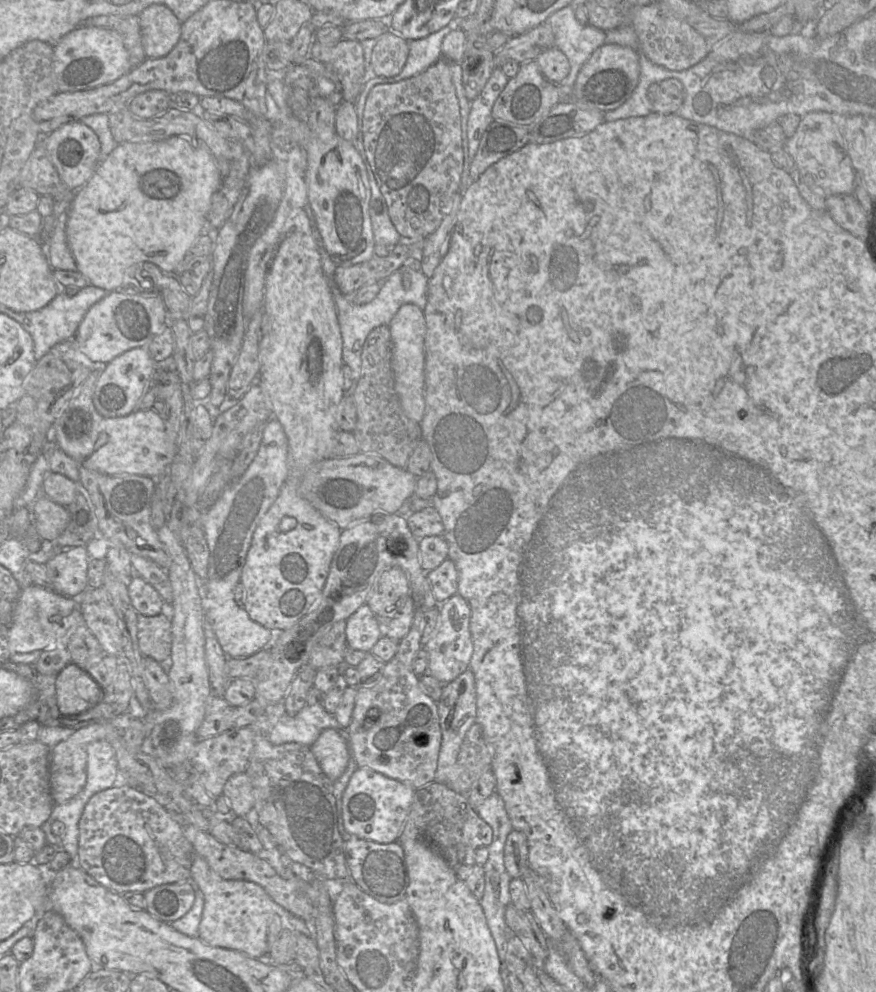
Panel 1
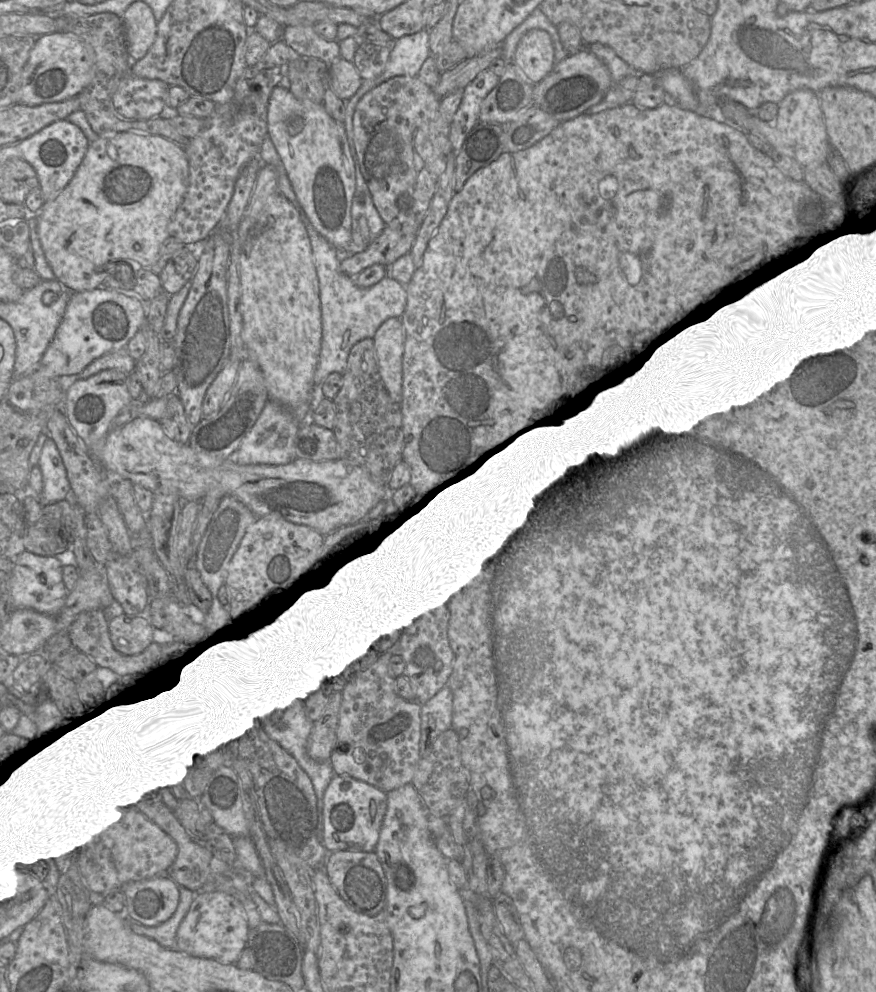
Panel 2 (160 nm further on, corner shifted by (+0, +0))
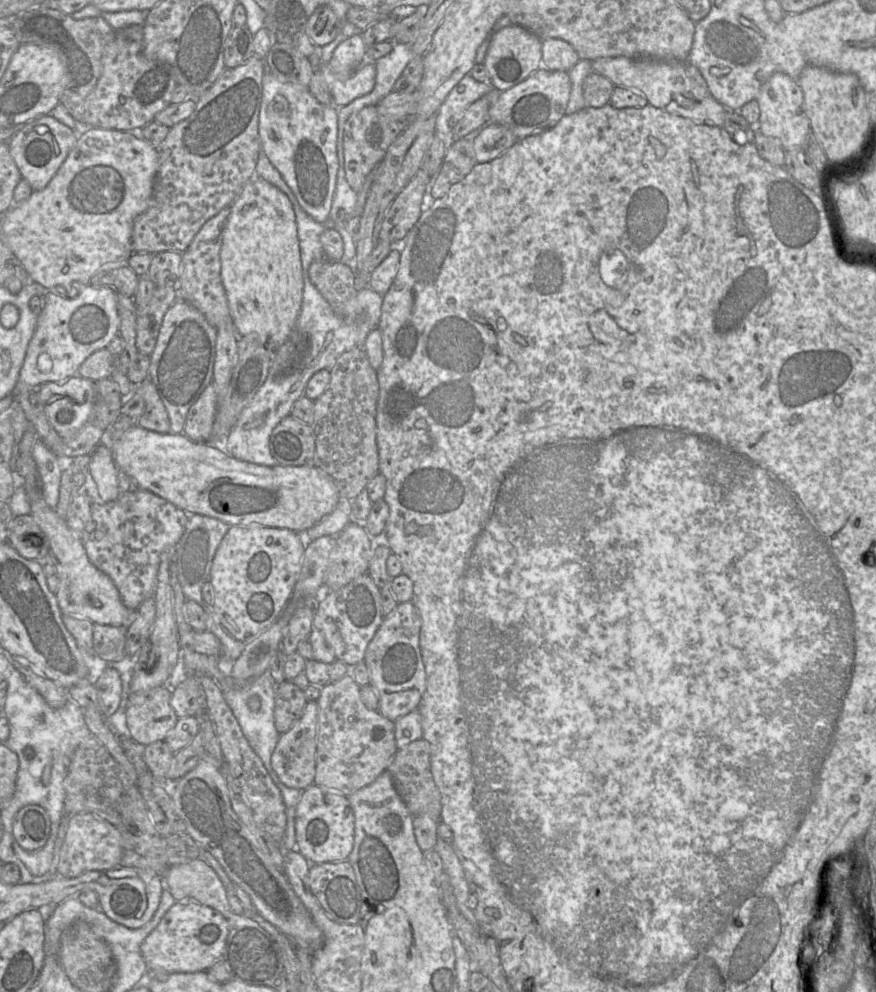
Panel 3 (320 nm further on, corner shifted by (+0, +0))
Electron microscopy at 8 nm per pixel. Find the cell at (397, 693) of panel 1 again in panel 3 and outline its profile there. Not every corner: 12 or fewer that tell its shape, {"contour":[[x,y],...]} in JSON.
{"contour":[[350,676],[317,699],[314,784],[346,796],[387,771],[395,721]]}

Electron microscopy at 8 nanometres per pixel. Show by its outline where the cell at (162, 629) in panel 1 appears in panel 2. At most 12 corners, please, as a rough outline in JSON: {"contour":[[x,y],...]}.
{"contour":[[121,614],[108,627],[114,648],[137,657],[156,642],[146,616]]}

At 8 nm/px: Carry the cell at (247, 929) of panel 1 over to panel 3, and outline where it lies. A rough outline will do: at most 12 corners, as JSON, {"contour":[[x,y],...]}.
{"contour":[[176,902],[141,944],[149,976],[207,971],[228,920]]}

